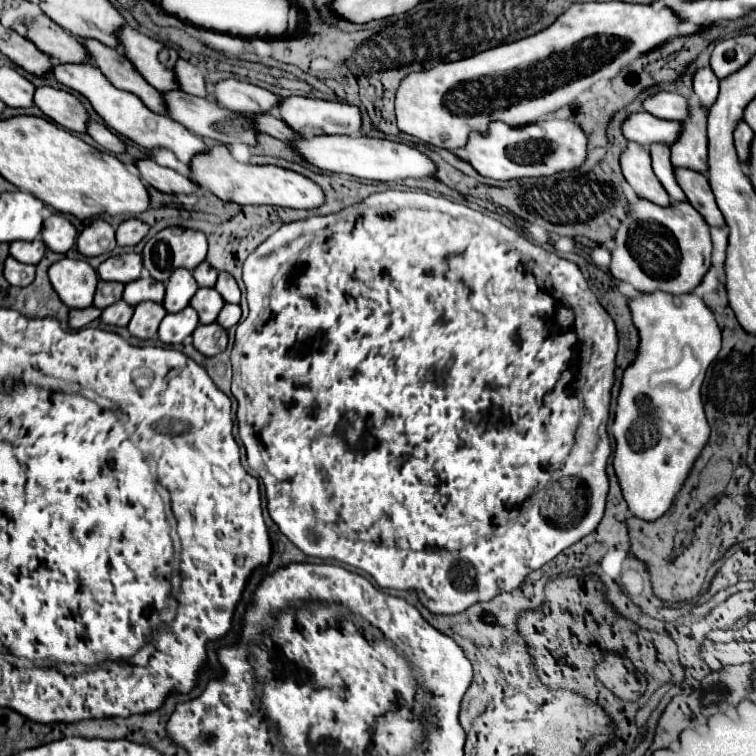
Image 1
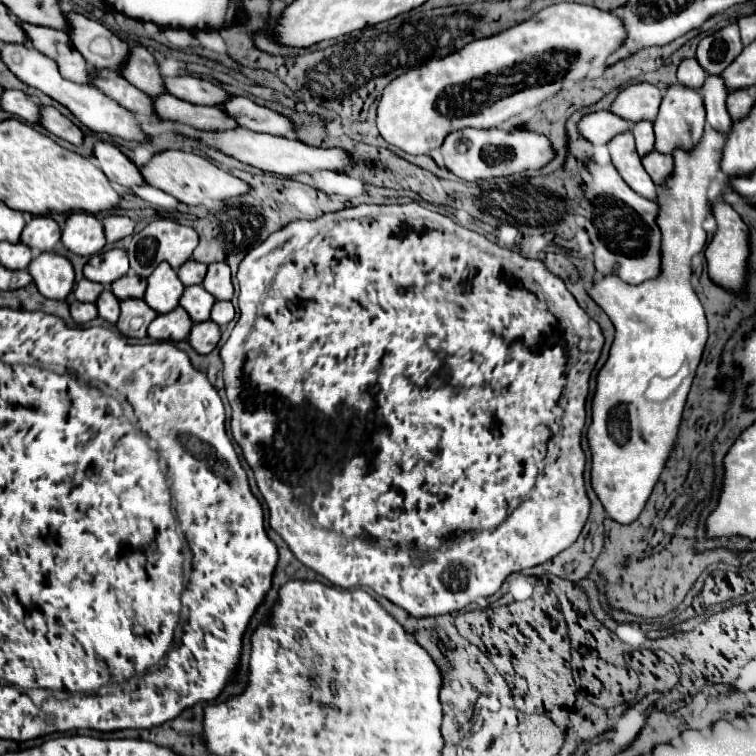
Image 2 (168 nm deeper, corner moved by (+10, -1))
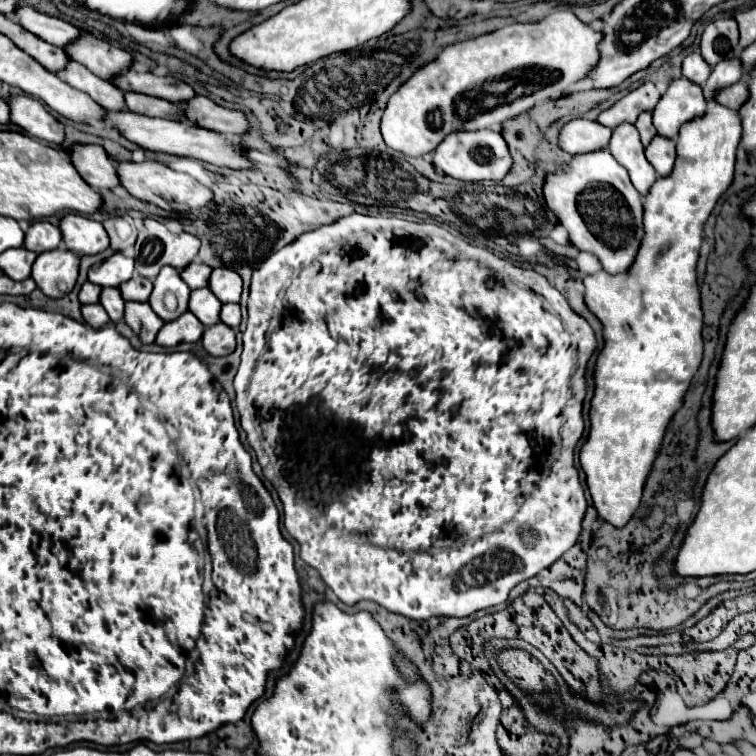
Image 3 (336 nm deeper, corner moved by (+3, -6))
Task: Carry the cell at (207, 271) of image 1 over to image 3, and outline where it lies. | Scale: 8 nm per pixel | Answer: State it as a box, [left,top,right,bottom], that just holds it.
[180,262,212,290]

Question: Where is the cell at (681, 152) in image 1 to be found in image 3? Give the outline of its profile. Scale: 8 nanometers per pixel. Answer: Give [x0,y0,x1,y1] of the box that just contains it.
[654,78,706,138]

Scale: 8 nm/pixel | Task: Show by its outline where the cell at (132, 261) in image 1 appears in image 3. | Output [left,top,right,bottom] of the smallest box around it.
[88,252,134,286]

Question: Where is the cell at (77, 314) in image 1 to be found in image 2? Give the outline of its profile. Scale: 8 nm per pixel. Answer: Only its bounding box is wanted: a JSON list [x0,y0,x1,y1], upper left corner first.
[69,299,97,325]

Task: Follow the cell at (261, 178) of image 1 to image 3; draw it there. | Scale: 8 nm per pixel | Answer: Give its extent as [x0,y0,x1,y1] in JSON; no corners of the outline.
[116,162,212,214]

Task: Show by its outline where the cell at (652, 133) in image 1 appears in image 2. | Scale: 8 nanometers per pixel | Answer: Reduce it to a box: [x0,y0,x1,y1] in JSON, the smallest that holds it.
[579,111,631,145]

